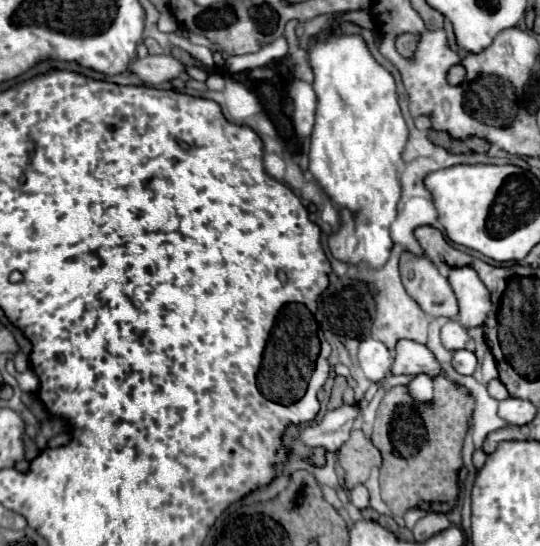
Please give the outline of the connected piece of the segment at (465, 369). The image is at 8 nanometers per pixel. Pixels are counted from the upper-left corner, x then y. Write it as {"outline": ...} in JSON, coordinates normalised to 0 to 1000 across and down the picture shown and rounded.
{"outline":[[[844,643],[837,654],[837,672],[852,687],[874,687],[881,676],[881,650],[870,643]]]}

